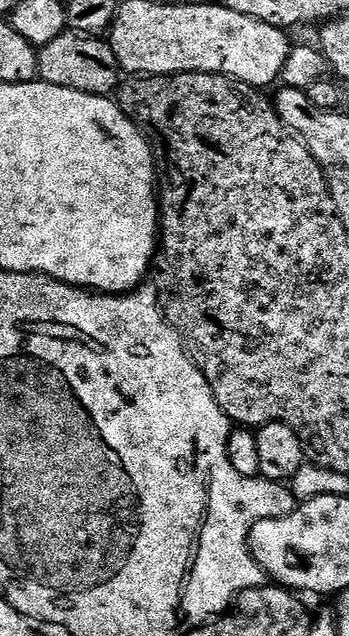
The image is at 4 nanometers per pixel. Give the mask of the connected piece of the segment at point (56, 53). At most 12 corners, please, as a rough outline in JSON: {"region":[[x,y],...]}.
{"region":[[65,31],[39,46],[39,80],[106,97],[122,70],[111,44]]}

